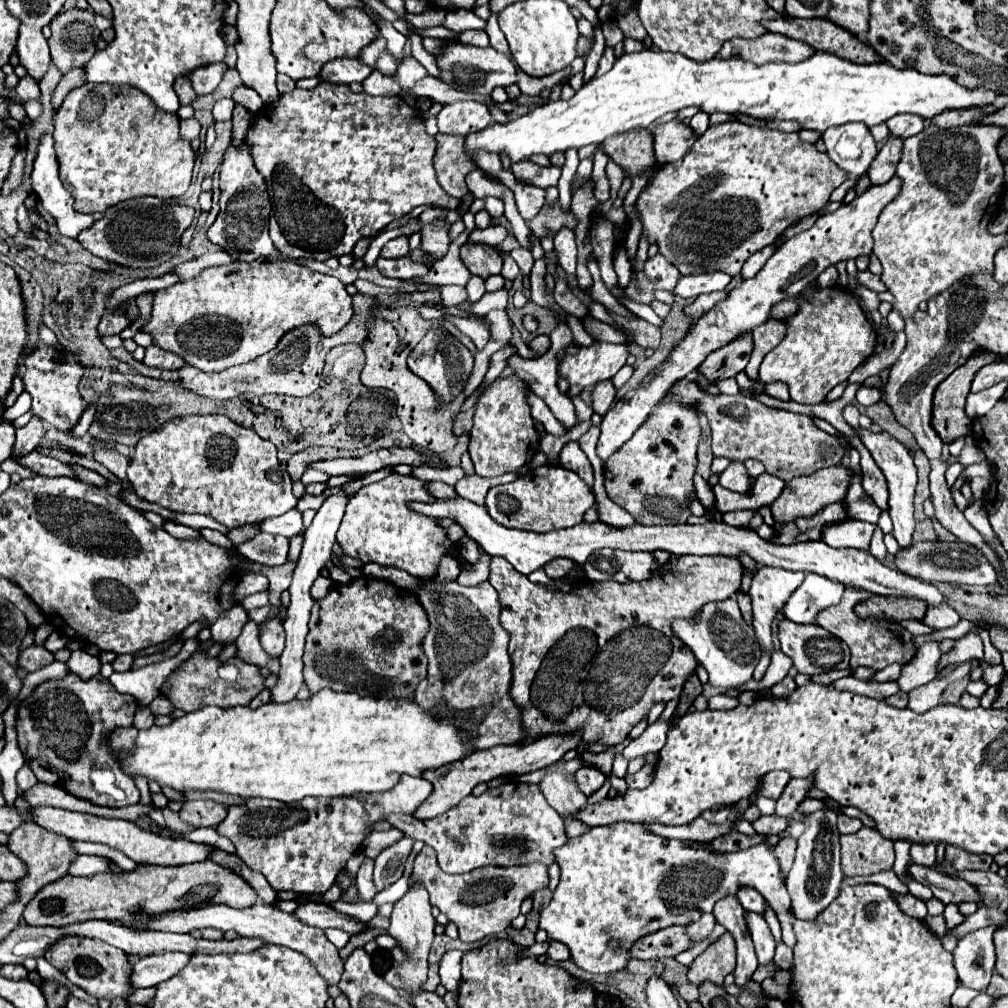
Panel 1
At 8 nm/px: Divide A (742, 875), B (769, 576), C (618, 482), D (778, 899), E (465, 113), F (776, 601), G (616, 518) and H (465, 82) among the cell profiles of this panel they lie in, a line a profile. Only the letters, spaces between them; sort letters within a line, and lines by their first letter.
A D
B F
C
E
G
H

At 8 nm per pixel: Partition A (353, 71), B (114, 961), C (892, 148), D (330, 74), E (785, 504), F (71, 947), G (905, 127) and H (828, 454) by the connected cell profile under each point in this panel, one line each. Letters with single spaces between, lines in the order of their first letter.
A D
B F
C
E
G
H

